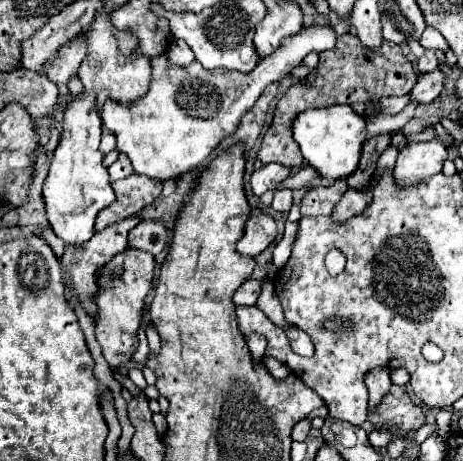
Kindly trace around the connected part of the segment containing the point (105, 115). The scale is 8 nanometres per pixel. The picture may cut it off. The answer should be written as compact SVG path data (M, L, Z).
M331 25L303 27L293 37L281 41L281 49L261 59L251 73L237 73L227 69L203 69L199 61L187 67L169 65L167 51L161 57L151 59L151 83L141 101L133 105L121 105L107 99L101 109L103 125L117 135L117 151L125 153L139 175L147 175L155 181L167 181L171 177L193 173L203 165L219 143L235 133L241 117L257 101L261 91L281 77L289 75L305 55L333 49L337 41Z

